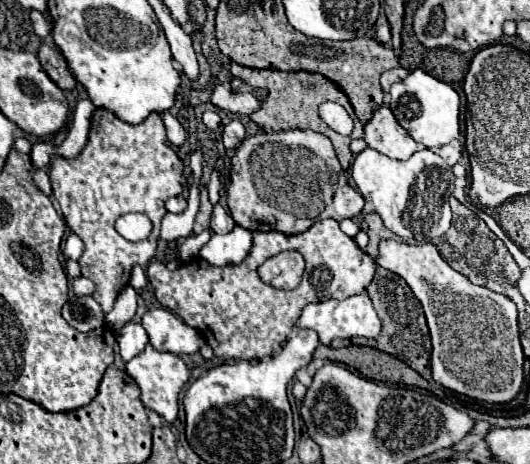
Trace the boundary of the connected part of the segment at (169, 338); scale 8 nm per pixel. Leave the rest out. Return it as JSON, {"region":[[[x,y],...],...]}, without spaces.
{"region":[[[168,309],[146,311],[140,319],[142,327],[148,333],[150,345],[156,351],[168,351],[174,355],[192,355],[204,345],[204,337],[180,321]]]}

